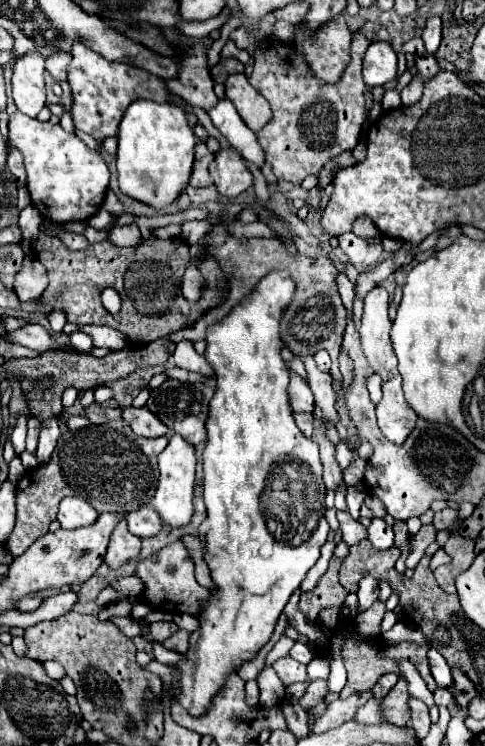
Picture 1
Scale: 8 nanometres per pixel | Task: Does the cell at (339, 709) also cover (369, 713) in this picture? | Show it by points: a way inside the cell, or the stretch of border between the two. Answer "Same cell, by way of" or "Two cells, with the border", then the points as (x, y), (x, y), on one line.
Two cells, with the border (354, 720), (357, 711), (363, 705), (365, 705), (365, 703), (369, 699), (373, 698)

